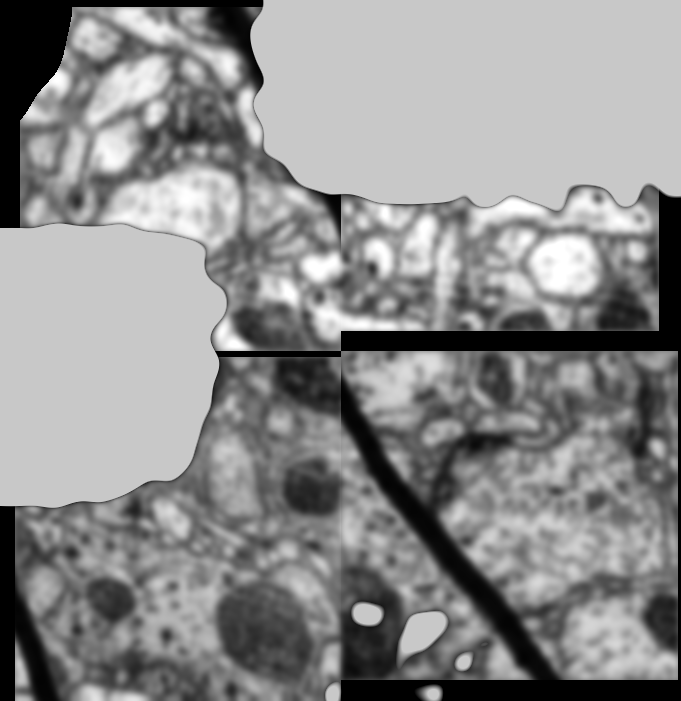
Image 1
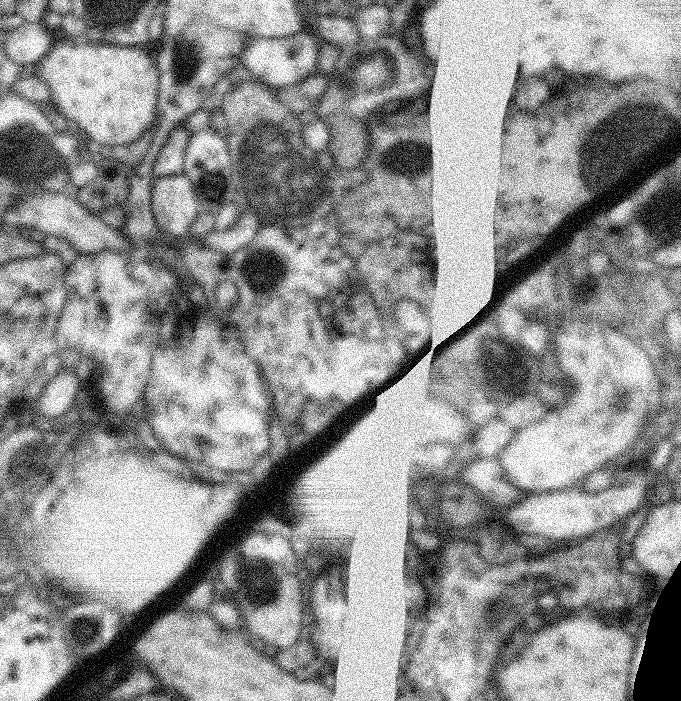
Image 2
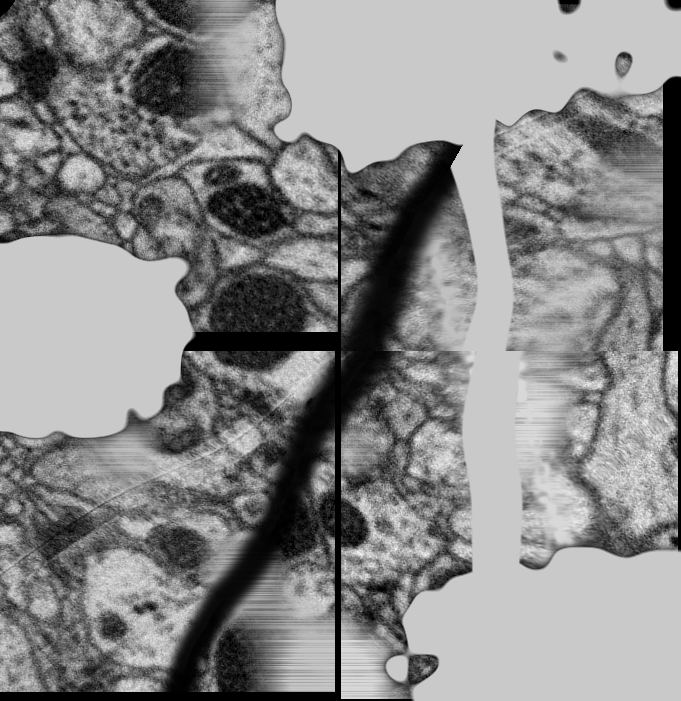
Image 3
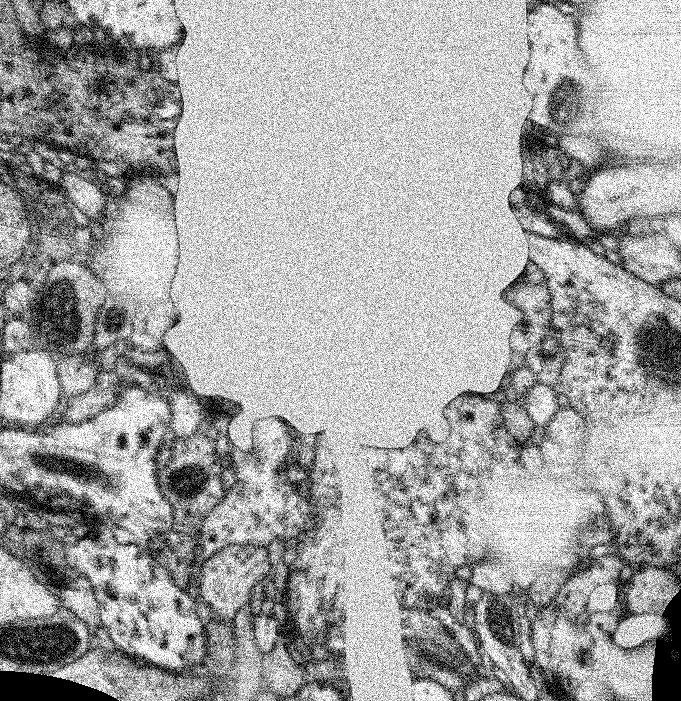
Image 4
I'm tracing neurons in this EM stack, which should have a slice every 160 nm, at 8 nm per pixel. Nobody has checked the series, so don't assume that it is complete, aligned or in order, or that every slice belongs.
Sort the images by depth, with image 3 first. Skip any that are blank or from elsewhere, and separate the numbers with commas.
3, 2, 1, 4

